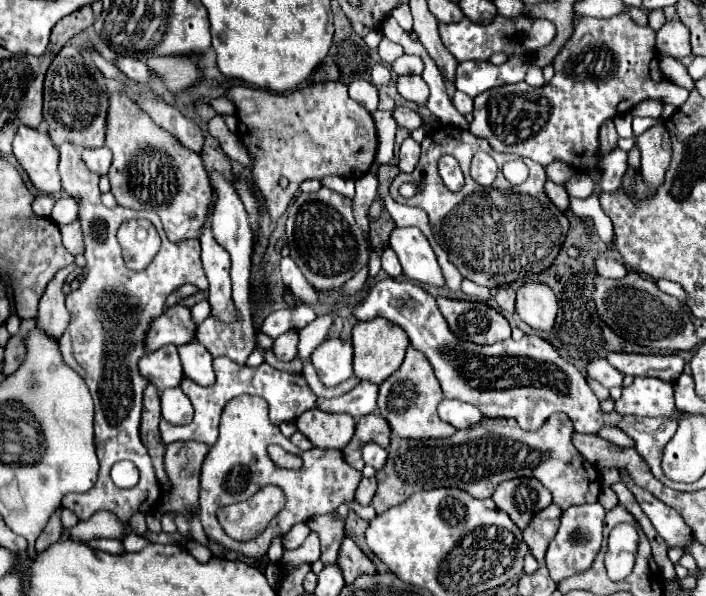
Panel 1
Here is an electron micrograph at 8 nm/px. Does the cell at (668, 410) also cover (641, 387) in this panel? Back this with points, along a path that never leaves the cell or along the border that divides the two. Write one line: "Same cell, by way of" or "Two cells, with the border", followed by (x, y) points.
Same cell, by way of (662, 400), (649, 395)

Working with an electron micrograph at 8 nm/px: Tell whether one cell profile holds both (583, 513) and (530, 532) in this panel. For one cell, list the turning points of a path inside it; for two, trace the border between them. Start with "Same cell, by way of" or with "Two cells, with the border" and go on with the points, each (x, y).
Two cells, with the border (545, 565), (546, 552), (548, 546), (550, 545), (550, 542), (554, 539), (554, 536), (557, 534), (563, 511)

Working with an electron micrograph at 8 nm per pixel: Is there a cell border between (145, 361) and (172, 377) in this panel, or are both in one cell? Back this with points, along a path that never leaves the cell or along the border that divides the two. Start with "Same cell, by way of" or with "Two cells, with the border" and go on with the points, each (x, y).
Same cell, by way of (159, 371)

